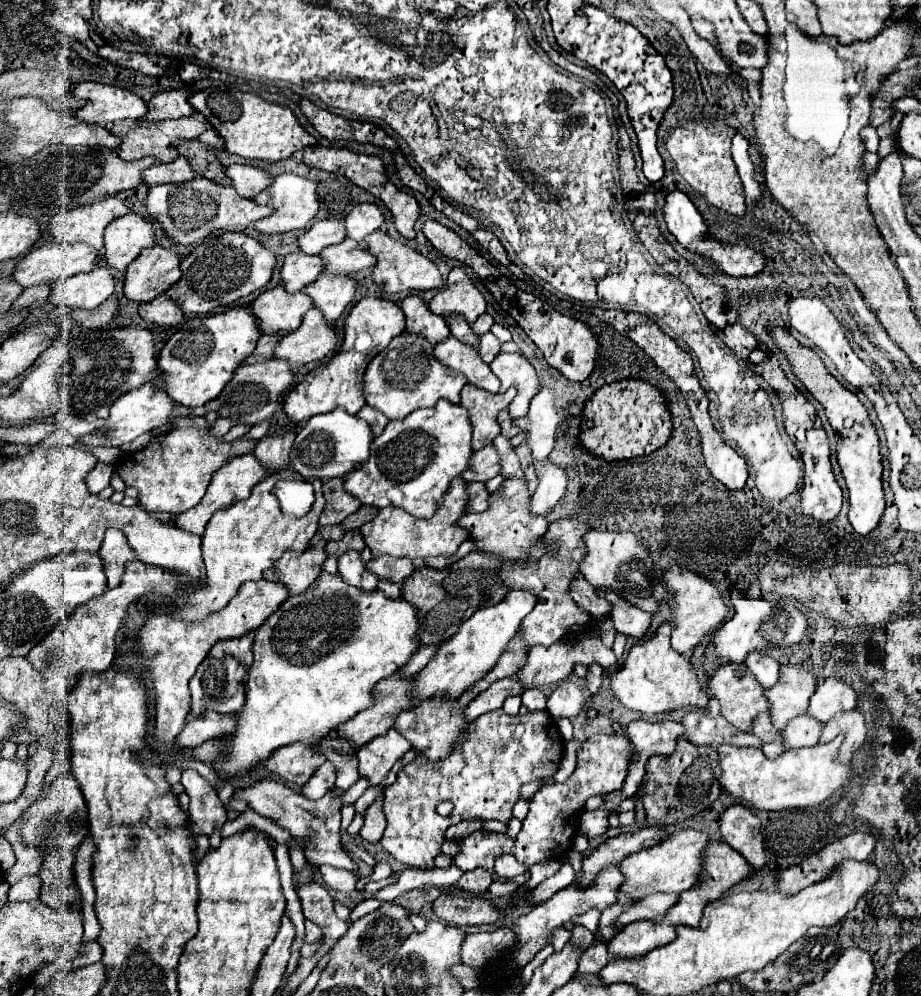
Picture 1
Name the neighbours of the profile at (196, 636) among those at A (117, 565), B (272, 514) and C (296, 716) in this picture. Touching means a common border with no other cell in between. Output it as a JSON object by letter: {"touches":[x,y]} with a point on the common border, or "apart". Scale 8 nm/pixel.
{"A":"apart","B":{"touches":[209,614]},"C":{"touches":[271,614]}}

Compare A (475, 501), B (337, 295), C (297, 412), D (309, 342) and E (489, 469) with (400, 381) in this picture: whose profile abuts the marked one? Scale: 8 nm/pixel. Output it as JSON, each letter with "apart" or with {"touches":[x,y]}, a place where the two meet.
{"A":"apart","B":"apart","C":{"touches":[370,361]},"D":"apart","E":"apart"}

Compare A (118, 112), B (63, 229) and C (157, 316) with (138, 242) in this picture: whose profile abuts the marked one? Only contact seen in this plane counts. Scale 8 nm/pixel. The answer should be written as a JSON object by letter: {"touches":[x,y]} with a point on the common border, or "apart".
{"A":"apart","B":{"touches":[116,219]},"C":"apart"}

